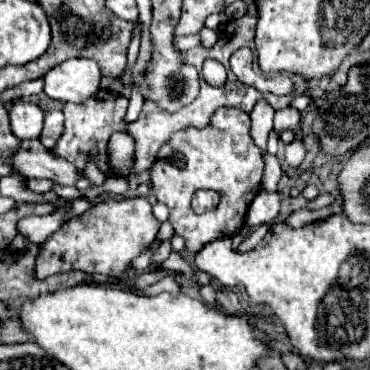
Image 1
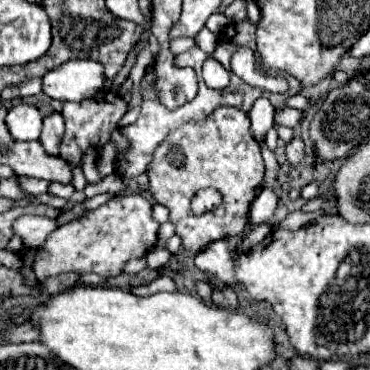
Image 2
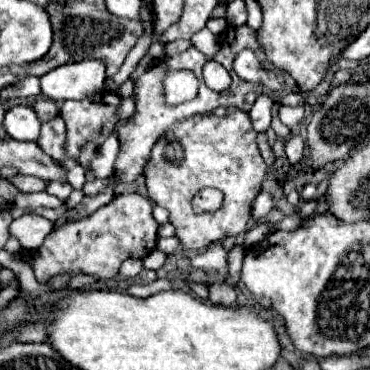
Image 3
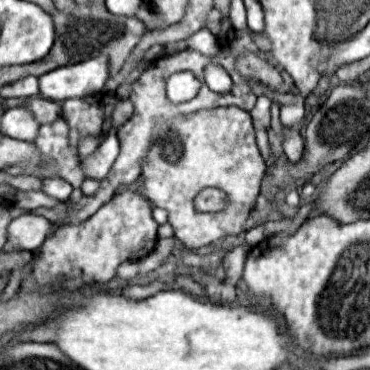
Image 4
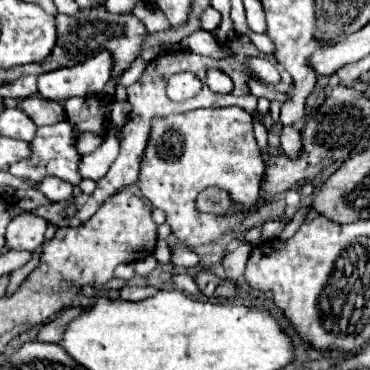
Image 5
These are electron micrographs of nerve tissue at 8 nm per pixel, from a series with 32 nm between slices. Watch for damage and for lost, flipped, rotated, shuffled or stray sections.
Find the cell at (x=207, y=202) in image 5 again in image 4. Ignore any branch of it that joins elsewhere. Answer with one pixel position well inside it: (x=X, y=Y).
(x=209, y=200)

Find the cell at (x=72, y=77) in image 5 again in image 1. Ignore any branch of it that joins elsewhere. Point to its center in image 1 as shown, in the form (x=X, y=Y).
(x=76, y=80)

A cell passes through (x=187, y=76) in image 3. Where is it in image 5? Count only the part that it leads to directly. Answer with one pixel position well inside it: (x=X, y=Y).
(x=180, y=88)

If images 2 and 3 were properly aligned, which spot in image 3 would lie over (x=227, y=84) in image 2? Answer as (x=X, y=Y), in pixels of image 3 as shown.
(x=227, y=84)

